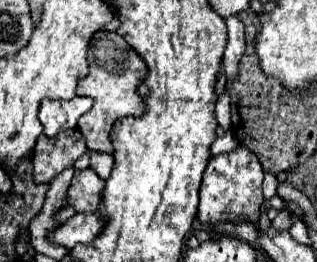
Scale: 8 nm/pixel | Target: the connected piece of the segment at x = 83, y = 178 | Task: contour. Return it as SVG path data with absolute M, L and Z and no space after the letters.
M82 170L66 192L66 206L72 206L76 212L96 212L102 188L104 180L94 170Z

